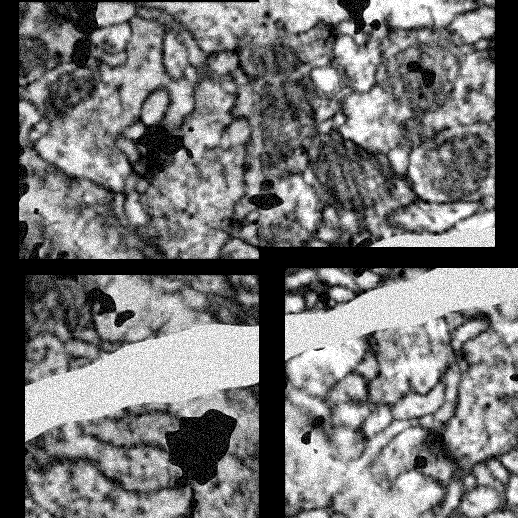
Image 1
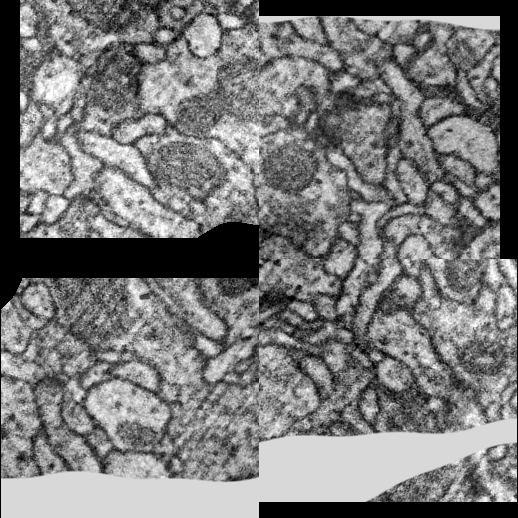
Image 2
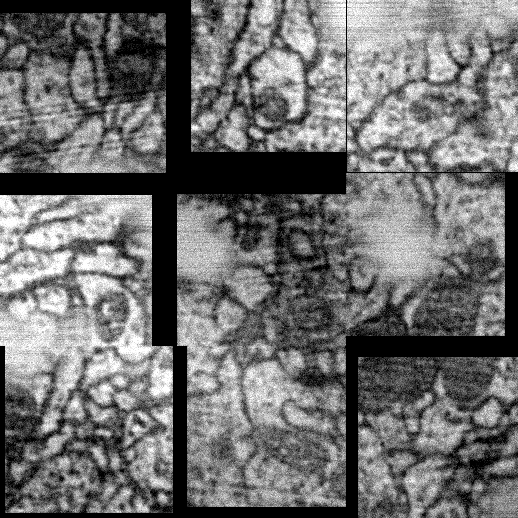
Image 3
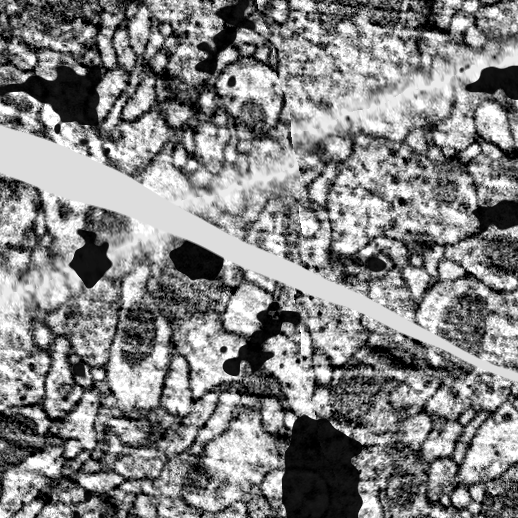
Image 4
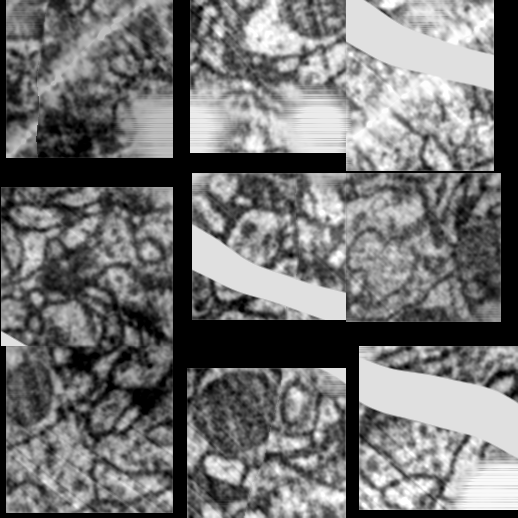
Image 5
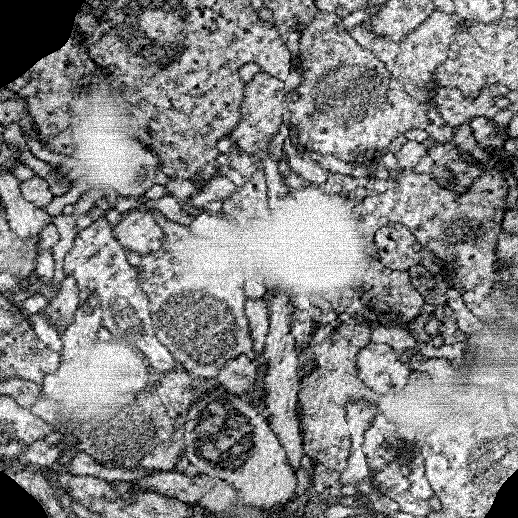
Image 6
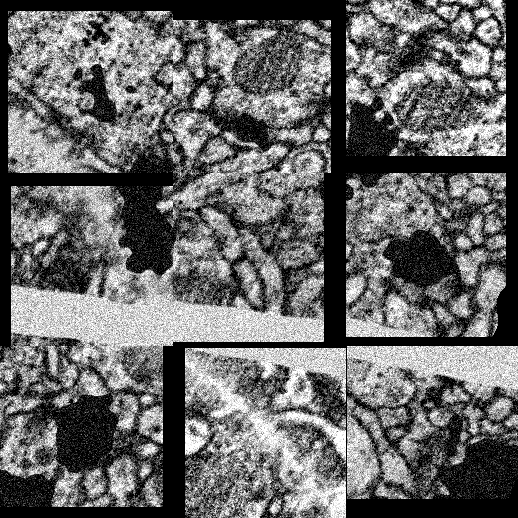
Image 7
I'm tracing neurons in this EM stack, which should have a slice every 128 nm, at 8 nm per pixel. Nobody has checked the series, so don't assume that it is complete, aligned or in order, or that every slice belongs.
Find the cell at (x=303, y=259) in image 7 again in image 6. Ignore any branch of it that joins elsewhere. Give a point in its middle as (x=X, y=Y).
(x=317, y=308)

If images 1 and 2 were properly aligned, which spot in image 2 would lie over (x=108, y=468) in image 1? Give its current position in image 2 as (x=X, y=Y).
(x=22, y=434)

